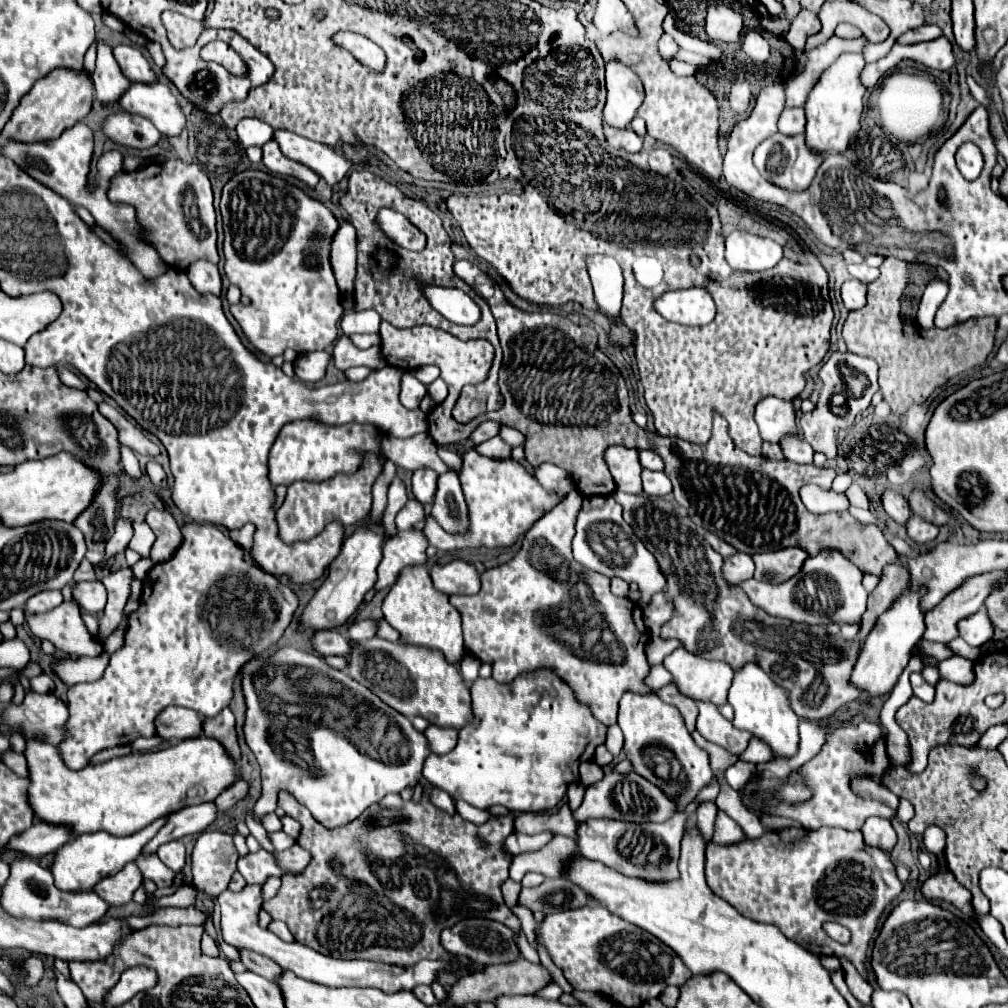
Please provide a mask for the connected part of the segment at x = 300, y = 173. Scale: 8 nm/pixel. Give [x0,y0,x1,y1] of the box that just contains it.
[262,140,318,188]

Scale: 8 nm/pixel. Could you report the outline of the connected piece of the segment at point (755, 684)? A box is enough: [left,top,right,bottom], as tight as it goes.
[728,664,798,758]

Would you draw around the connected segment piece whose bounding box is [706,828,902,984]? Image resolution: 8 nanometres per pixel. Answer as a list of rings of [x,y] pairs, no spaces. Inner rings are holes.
[[[790,828],[790,830],[770,832],[758,840],[746,840],[736,846],[708,844],[706,882],[716,896],[720,896],[730,906],[734,906],[742,916],[754,922],[778,926],[782,934],[786,934],[786,938],[798,942],[802,948],[810,950],[816,956],[848,958],[856,966],[860,976],[868,980],[868,984],[874,984],[866,968],[866,952],[876,934],[880,916],[892,904],[892,900],[902,892],[902,882],[896,876],[890,856],[882,850],[866,848],[862,844],[860,832],[848,832],[842,828],[818,828],[818,830]],[[826,920],[846,926],[852,932],[852,940],[848,944],[838,944],[830,940],[822,930],[822,922]]]

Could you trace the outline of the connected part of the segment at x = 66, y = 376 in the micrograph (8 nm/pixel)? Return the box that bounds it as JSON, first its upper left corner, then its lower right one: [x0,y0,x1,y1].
[58,366,88,390]

